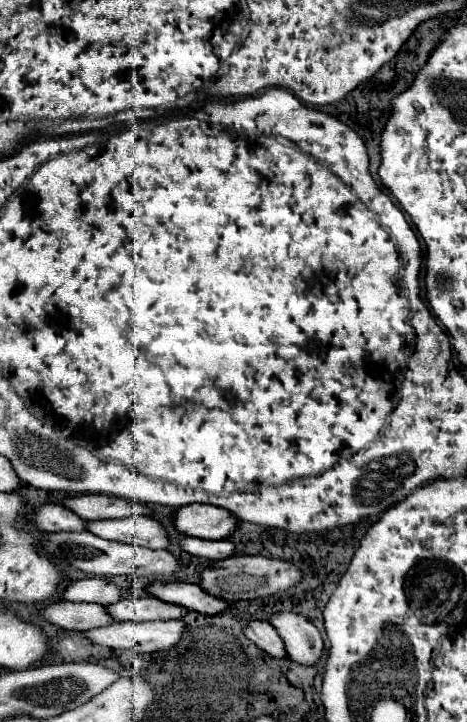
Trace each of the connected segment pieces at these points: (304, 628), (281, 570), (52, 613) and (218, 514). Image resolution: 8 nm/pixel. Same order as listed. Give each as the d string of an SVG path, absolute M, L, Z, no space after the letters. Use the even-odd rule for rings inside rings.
M273 613L269 623L285 643L287 655L303 665L315 665L323 651L323 639L315 625L297 613Z
M241 555L241 557L227 557L223 561L215 561L211 567L207 567L201 575L201 589L213 597L219 597L227 603L231 601L245 601L245 599L255 599L255 597L267 597L273 593L287 591L291 585L299 583L301 573L299 569L281 559L269 559L261 555Z
M55 601L43 609L39 609L39 615L63 629L75 629L75 631L87 631L101 625L111 625L111 617L107 615L105 607L97 603L71 603L71 601Z
M185 505L173 511L173 525L181 535L199 539L225 539L235 529L233 515L213 505Z

